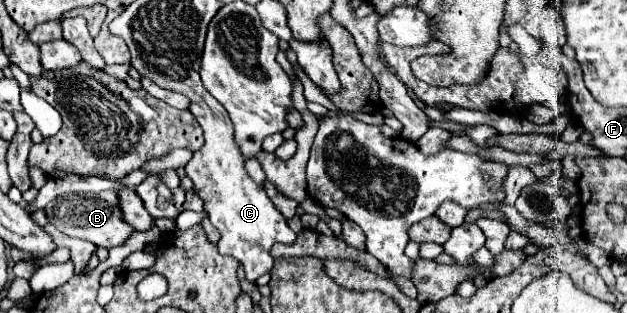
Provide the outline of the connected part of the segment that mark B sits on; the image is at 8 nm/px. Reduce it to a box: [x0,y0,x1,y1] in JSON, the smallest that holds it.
[46,189,134,249]

